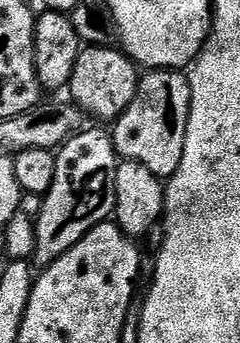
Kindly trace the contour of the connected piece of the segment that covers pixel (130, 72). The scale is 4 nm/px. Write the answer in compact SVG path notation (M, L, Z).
M86 46L76 60L76 68L72 68L69 97L73 105L82 111L83 115L99 118L107 124L113 123L132 104L138 91L139 67L114 46Z

